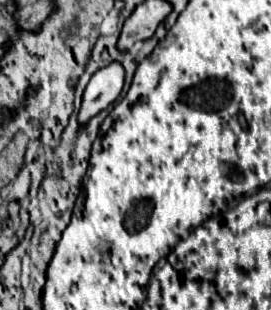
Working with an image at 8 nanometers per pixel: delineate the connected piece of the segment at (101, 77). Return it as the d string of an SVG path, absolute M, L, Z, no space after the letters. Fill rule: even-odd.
M113 62L95 72L83 92L83 104L79 110L79 124L85 126L93 116L113 104L123 90L125 70L119 62Z

